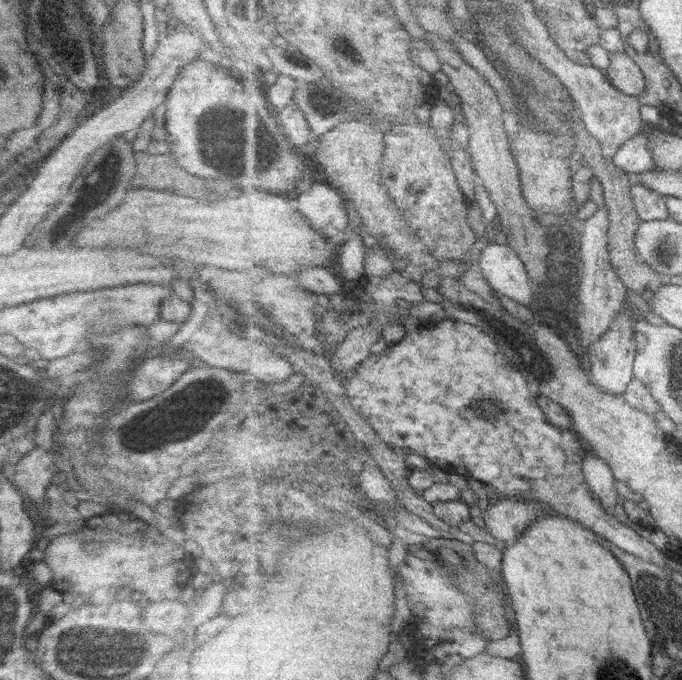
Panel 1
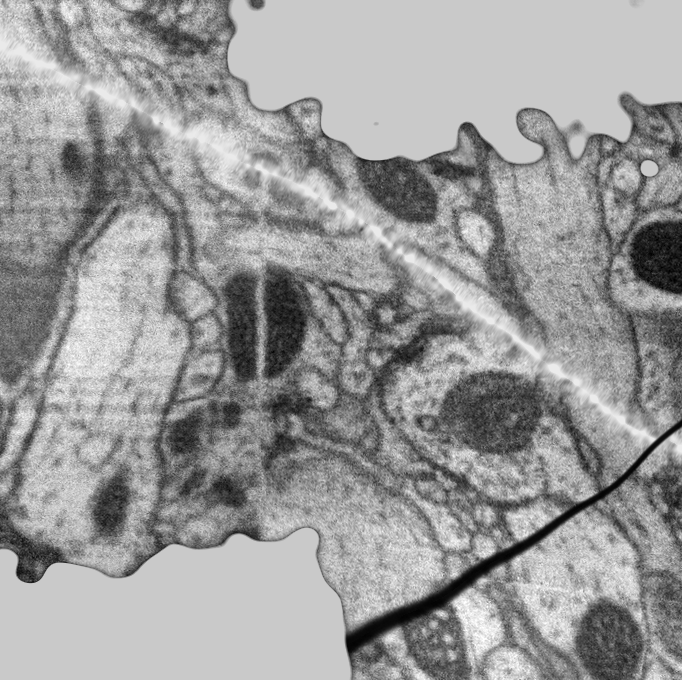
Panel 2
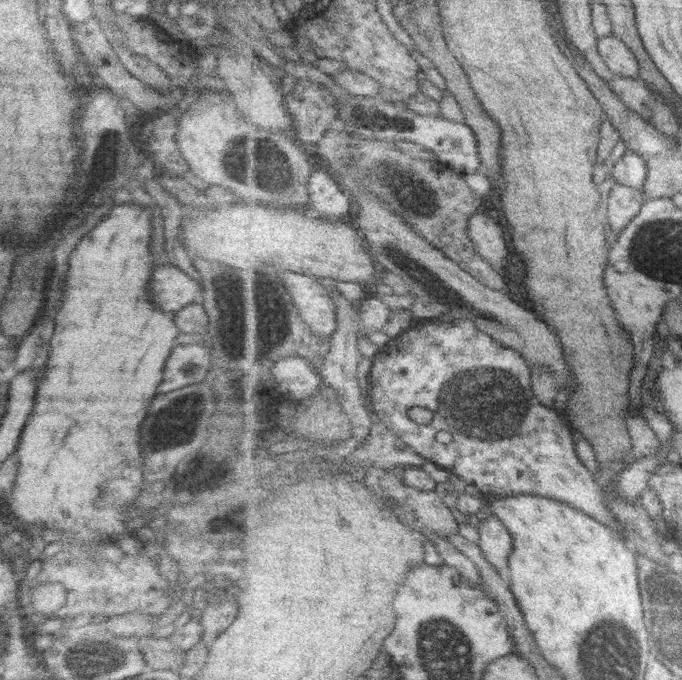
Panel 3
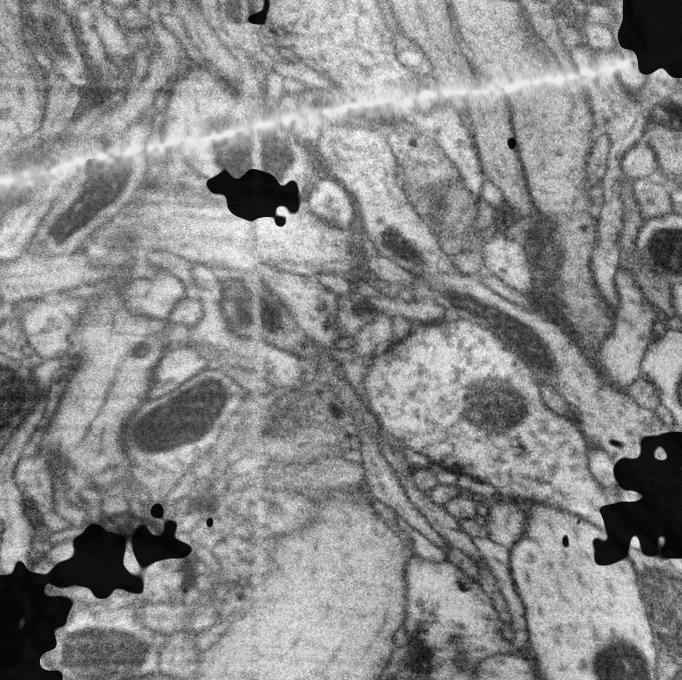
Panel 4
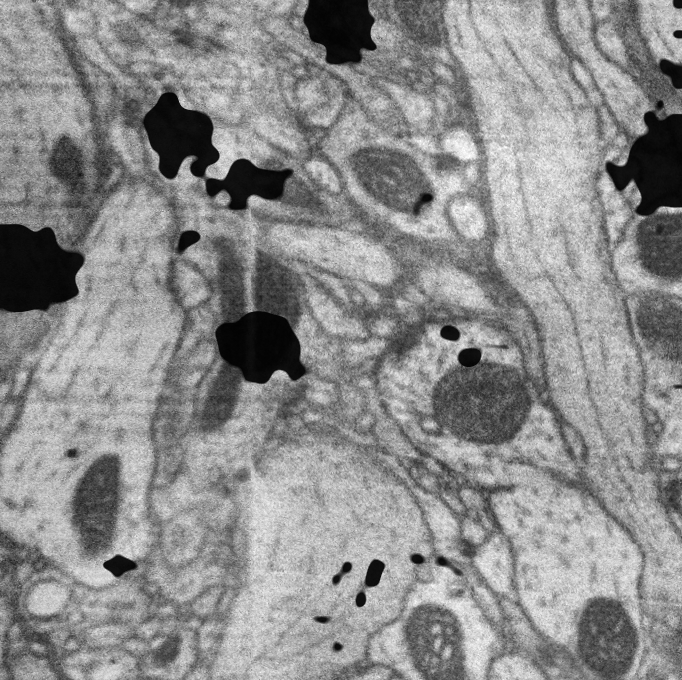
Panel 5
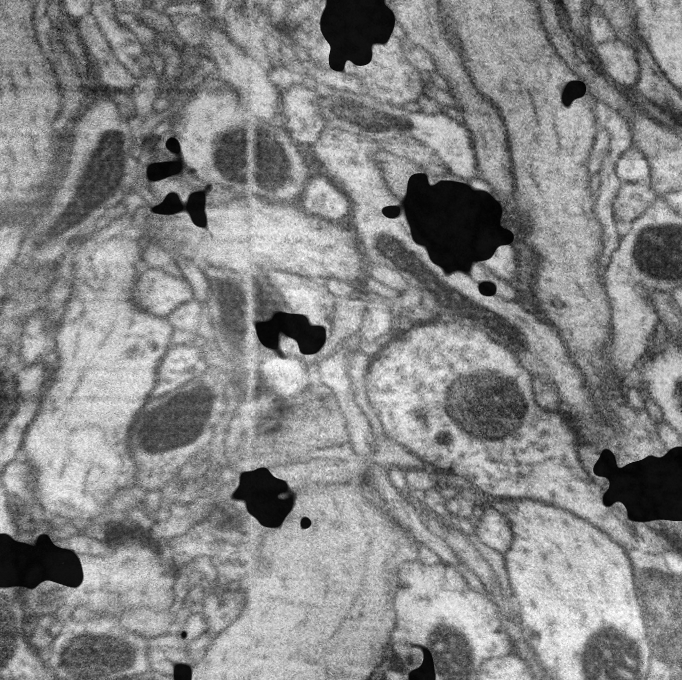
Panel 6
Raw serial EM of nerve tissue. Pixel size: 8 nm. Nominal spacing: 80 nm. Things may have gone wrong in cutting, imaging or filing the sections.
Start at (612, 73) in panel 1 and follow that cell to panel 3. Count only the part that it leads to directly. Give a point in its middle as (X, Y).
(620, 59)

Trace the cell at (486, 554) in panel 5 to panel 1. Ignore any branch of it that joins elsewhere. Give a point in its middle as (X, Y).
(507, 520)

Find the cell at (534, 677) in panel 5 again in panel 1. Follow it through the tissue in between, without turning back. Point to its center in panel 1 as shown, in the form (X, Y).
(487, 678)

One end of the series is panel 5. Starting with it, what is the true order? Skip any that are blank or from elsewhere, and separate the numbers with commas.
5, 2, 3, 6, 4, 1

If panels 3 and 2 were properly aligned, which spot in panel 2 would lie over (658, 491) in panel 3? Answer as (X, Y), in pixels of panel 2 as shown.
(660, 488)

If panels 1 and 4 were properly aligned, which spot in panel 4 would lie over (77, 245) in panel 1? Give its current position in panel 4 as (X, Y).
(83, 244)

